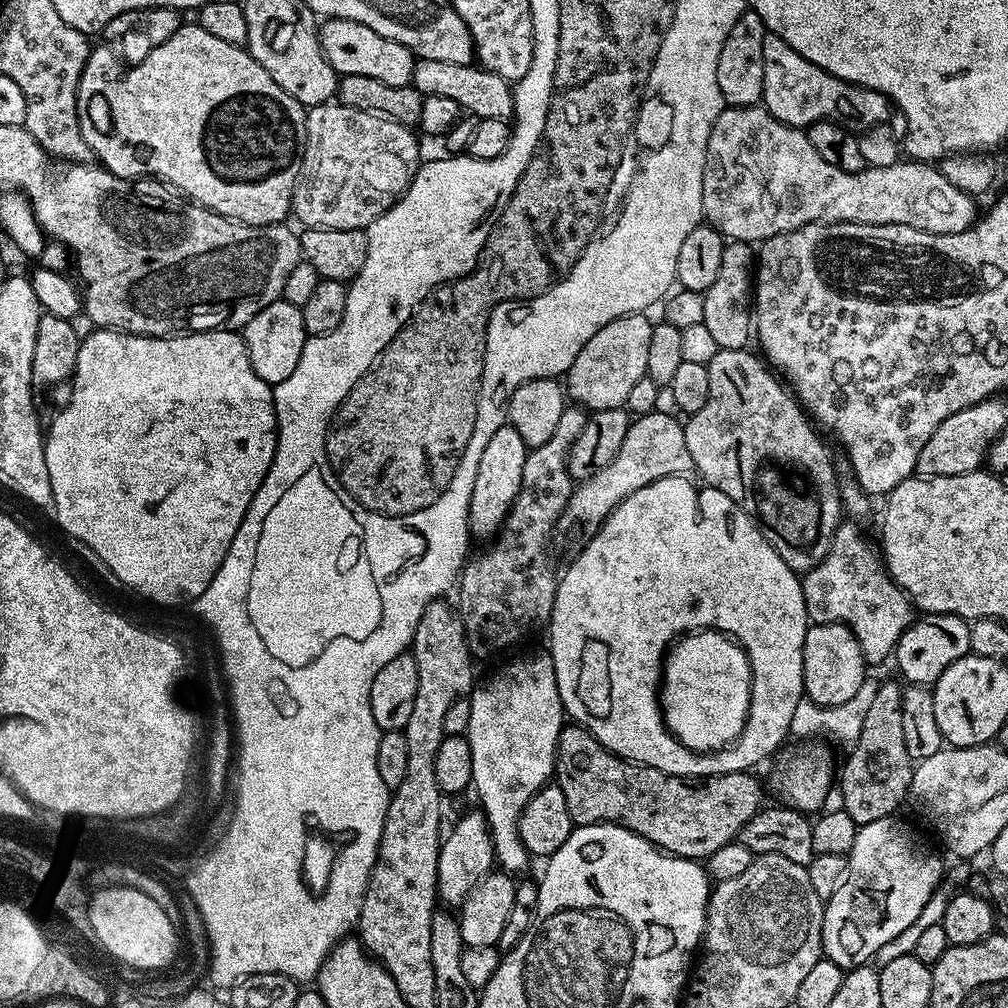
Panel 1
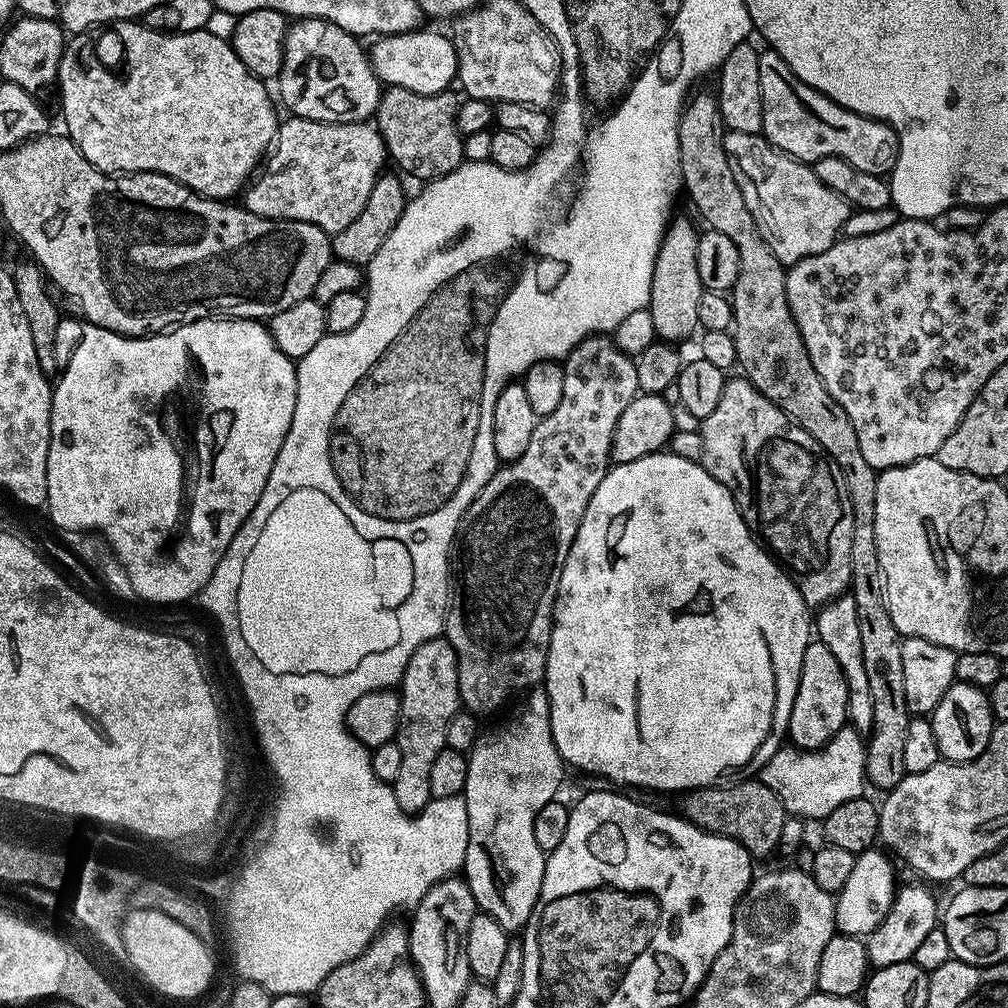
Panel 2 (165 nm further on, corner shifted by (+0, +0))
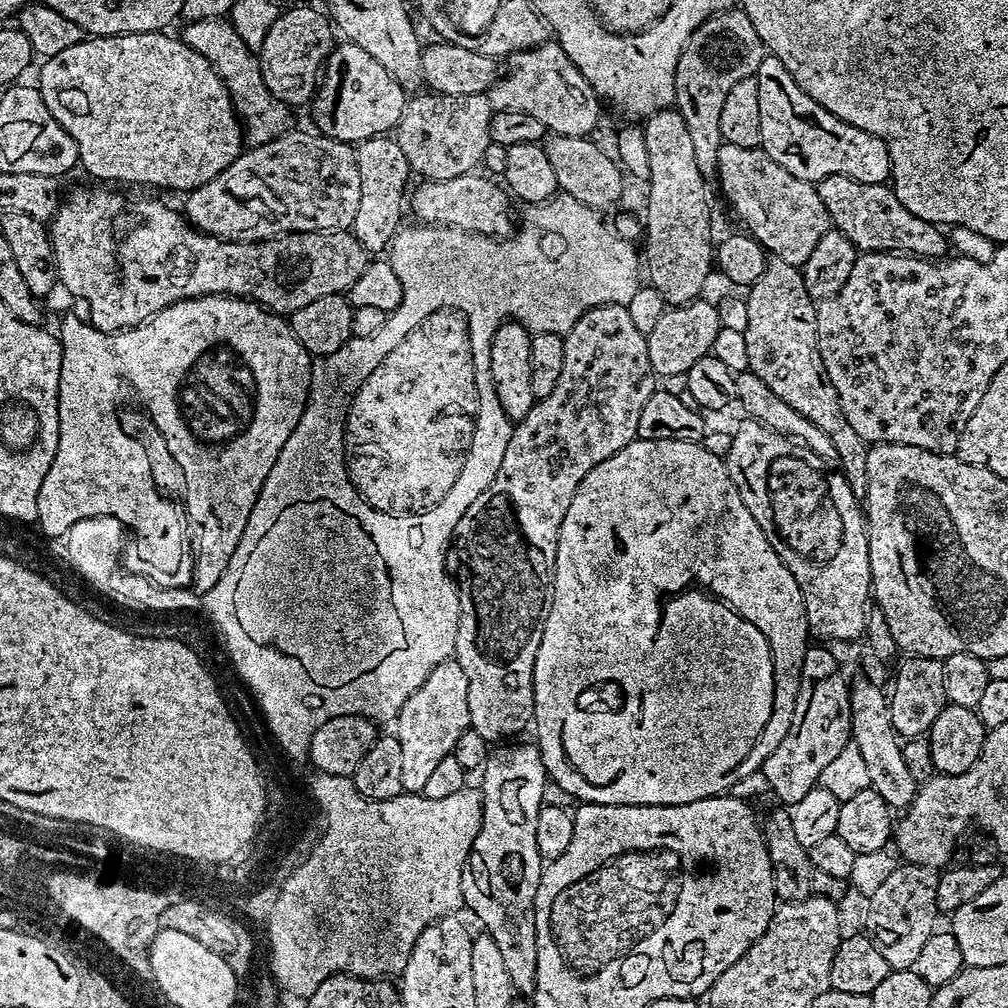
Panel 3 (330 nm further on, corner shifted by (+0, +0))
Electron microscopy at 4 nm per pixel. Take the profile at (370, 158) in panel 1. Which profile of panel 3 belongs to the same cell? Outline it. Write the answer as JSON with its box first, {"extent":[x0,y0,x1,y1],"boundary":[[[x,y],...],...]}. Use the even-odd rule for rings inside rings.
{"extent":[183,131,362,240],"boundary":[[[285,131],[272,140],[266,140],[252,146],[252,149],[241,151],[228,165],[217,174],[213,180],[199,184],[197,188],[191,189],[183,197],[184,215],[189,224],[199,228],[211,236],[219,236],[223,240],[264,240],[275,238],[285,232],[335,232],[337,230],[351,229],[354,222],[354,214],[358,214],[358,202],[362,198],[362,182],[356,165],[356,154],[351,143],[336,140],[333,136],[317,134],[315,131],[292,132]]]}

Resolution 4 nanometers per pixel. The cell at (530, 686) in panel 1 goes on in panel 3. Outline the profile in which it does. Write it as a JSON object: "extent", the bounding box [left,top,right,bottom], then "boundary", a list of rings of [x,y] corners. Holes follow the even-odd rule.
{"extent":[462,742,549,998],"boundary":[[[504,742],[499,746],[493,747],[489,751],[487,758],[482,765],[482,773],[484,777],[481,778],[480,784],[478,783],[478,791],[482,797],[482,818],[480,819],[480,829],[478,834],[474,838],[472,843],[472,851],[468,857],[467,872],[462,884],[462,894],[464,895],[464,904],[466,908],[469,908],[474,915],[480,919],[480,924],[483,931],[490,938],[494,938],[494,942],[498,946],[499,953],[502,954],[502,963],[506,966],[506,974],[510,976],[510,982],[513,989],[517,993],[520,992],[524,995],[524,998],[531,997],[534,989],[536,989],[536,962],[538,960],[538,946],[536,945],[536,923],[534,922],[534,914],[536,913],[536,891],[540,885],[540,873],[542,871],[542,861],[538,854],[538,838],[534,838],[534,826],[538,826],[538,814],[541,808],[546,803],[546,797],[544,797],[544,784],[549,783],[548,770],[545,765],[540,749],[536,747],[535,743],[528,742],[528,744],[516,744],[520,742]]]}

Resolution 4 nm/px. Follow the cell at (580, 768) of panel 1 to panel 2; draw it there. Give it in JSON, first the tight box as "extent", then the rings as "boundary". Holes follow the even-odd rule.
{"extent":[682,778,786,858],"boundary":[[[753,778],[727,786],[696,788],[689,791],[683,800],[682,815],[685,820],[708,832],[734,838],[734,842],[741,844],[753,858],[768,856],[780,848],[782,826],[786,819],[784,806],[774,791],[759,779]]]}

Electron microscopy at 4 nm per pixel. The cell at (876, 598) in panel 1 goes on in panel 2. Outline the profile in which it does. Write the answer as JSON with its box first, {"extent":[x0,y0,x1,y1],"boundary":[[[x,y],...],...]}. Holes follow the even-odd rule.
{"extent":[814,594,874,734],"boundary":[[[851,594],[839,596],[823,605],[814,616],[814,632],[819,643],[826,645],[830,654],[838,658],[838,666],[842,666],[842,674],[848,687],[847,723],[861,734],[871,733],[874,722],[874,701],[870,695],[870,678],[866,678],[866,662],[862,662],[862,638],[858,634],[858,610],[854,606]]]}

